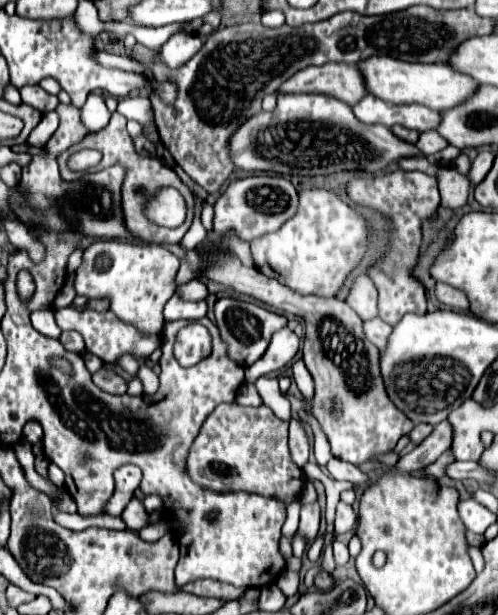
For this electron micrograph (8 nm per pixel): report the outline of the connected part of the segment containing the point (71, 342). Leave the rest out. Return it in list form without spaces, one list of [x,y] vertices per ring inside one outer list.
[[[62,332],[60,342],[62,342],[64,348],[70,350],[70,352],[78,352],[78,354],[84,352],[84,340],[82,340],[82,336],[80,336],[78,332]]]

